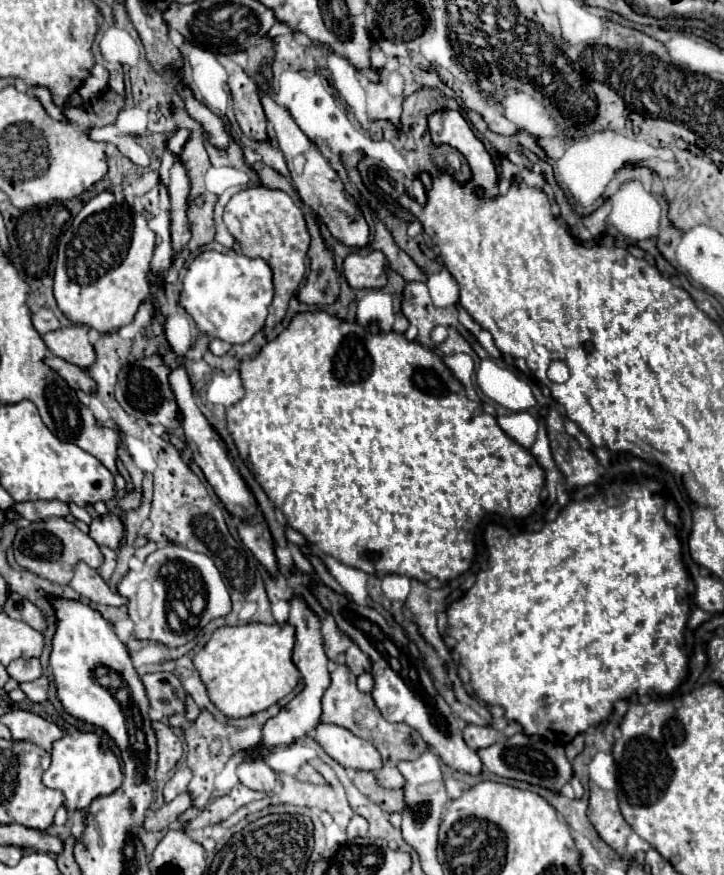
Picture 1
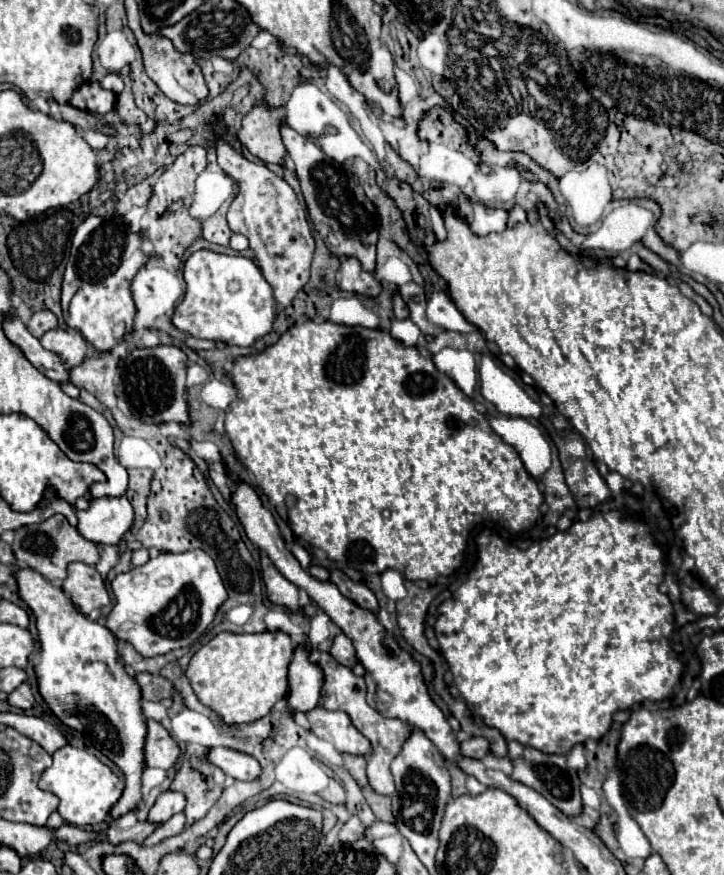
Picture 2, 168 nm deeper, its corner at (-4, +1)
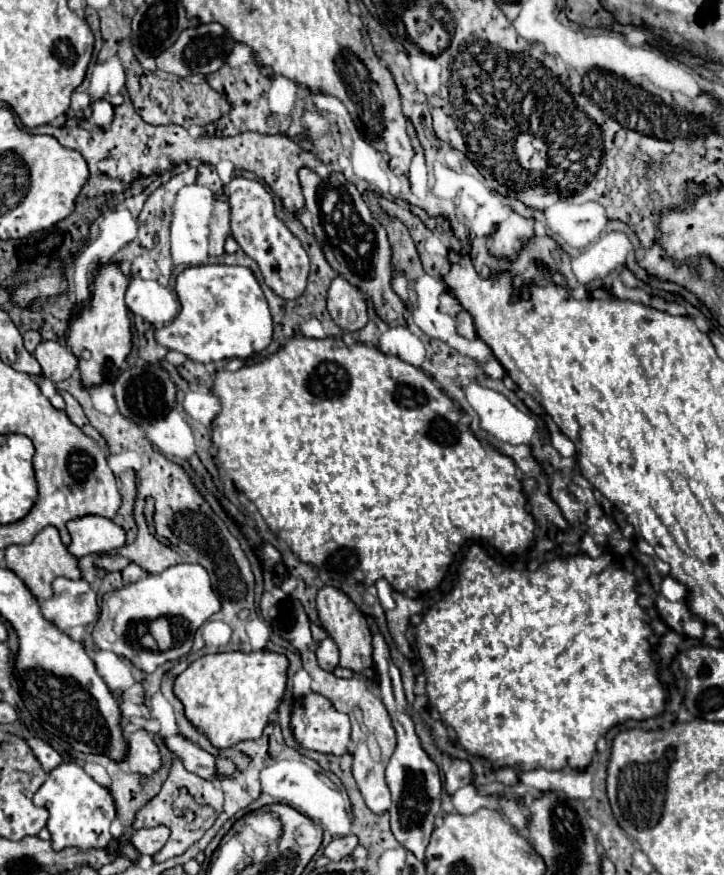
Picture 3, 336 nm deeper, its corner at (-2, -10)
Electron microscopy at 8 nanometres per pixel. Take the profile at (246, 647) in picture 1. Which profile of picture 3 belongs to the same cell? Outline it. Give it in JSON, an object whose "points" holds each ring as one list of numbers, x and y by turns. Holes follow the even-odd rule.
{"points":[[225,652,207,654,175,680,173,692,185,706,187,720,215,748,229,748,243,740,255,740,263,734,269,714,277,710,287,682,287,658,277,652]]}

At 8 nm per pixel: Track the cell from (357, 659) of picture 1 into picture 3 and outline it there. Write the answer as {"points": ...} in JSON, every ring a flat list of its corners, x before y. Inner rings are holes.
{"points":[[323,638,317,644,315,654,317,654,317,662,323,670,331,672,335,666,339,666,339,650,337,650,337,644,331,638]]}

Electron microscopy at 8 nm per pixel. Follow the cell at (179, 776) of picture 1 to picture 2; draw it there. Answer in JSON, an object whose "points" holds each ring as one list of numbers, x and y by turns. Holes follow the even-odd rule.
{"points":[[165,791,159,795,157,803,153,805,153,809,149,811,149,817,153,823,165,823,167,819,171,819,175,813,185,809,185,795,181,791]]}

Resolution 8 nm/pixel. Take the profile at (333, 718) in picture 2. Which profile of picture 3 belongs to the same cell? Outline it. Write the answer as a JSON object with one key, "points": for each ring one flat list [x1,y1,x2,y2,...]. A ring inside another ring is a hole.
{"points":[[315,692,303,696,301,702,293,704,293,708,291,708,291,730,293,730,295,740,307,750,317,750,323,754,341,756,341,754,347,754,349,746,351,746,349,716,337,712,325,696,315,694]]}

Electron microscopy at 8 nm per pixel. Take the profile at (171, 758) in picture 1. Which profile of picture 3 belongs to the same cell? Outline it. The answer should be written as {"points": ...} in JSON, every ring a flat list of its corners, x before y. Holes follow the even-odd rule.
{"points":[[137,730,131,736,127,736,127,756,125,756,129,770,137,774,153,774,161,766,159,750,151,738,149,732]]}

